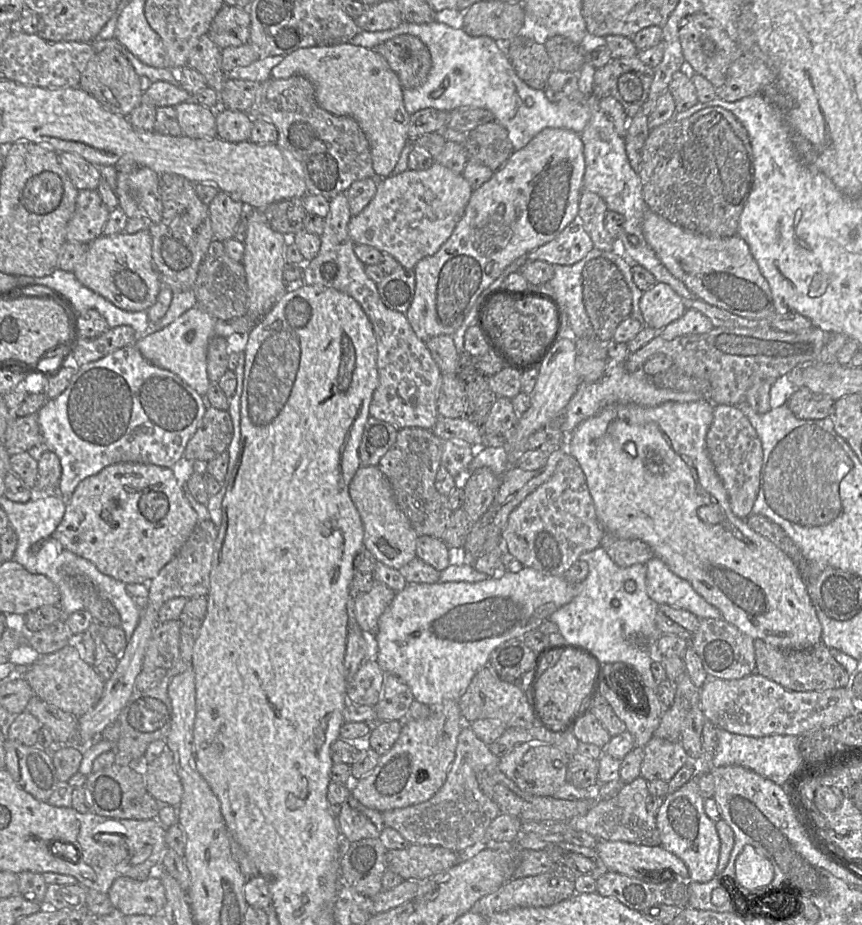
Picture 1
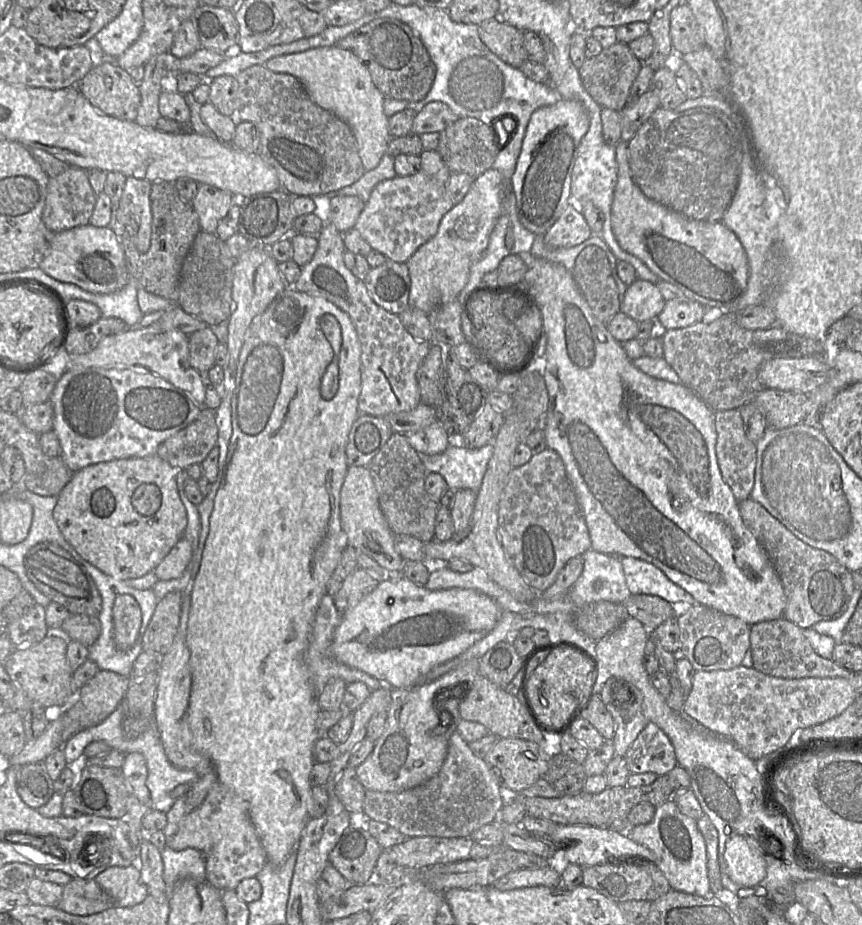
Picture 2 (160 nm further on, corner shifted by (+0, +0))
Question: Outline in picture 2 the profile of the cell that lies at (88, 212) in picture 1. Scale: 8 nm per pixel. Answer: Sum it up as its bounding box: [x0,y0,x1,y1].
[42,166,96,233]

